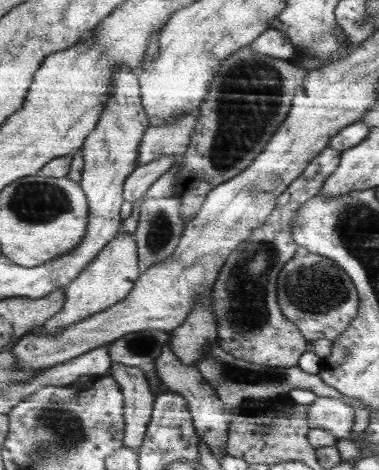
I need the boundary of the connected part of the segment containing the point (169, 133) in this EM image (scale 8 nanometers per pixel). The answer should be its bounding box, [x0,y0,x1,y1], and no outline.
[137,112,198,165]

